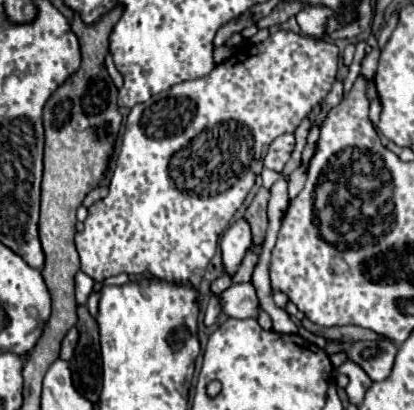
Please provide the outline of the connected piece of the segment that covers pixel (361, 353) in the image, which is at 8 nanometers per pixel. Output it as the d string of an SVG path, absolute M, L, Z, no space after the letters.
M377 339L377 341L357 341L357 343L339 343L329 341L325 351L335 353L339 349L347 349L347 355L351 361L361 365L365 373L373 381L383 381L389 377L395 361L397 347L389 339Z

